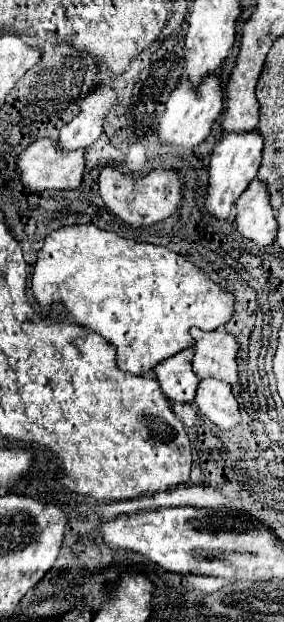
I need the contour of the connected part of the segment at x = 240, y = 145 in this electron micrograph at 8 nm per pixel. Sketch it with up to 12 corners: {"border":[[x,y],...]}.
{"border":[[259,131],[211,151],[207,209],[227,219],[261,165]]}

